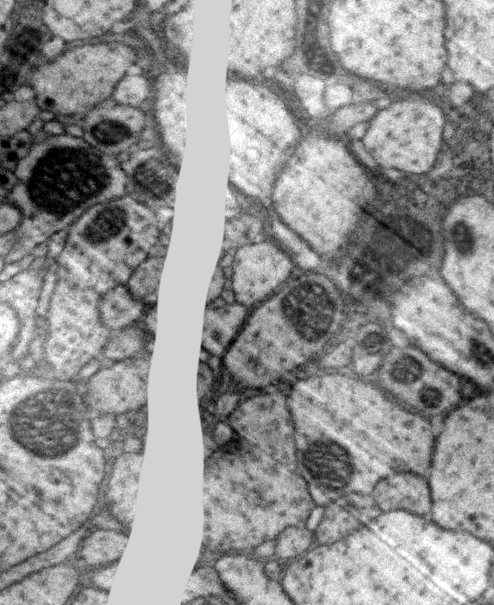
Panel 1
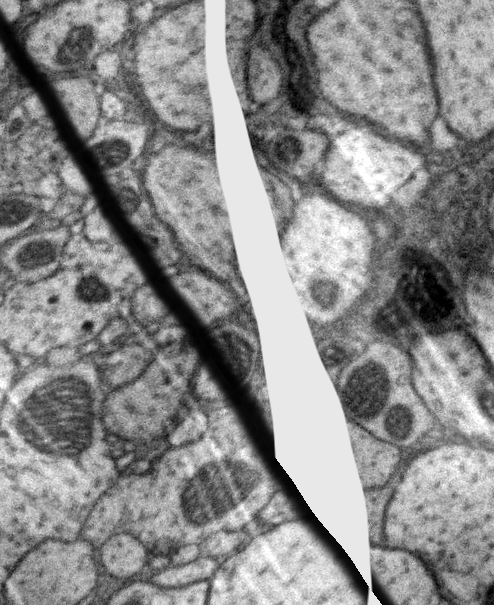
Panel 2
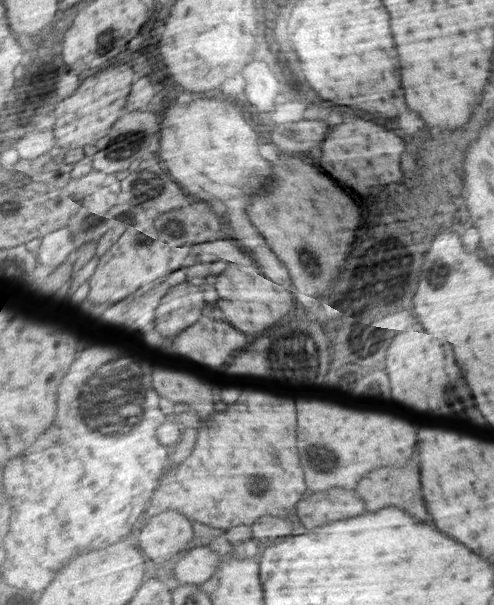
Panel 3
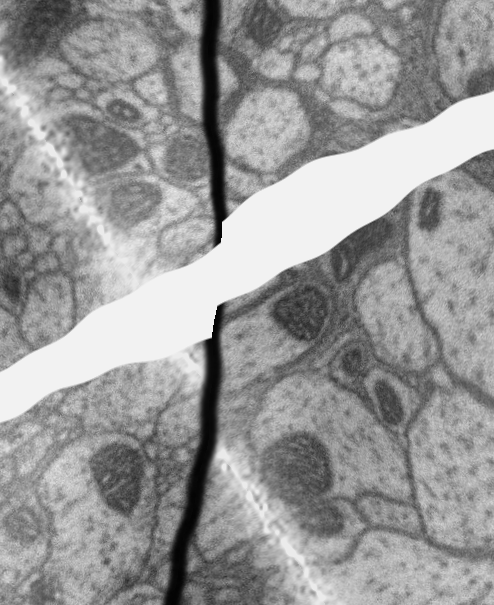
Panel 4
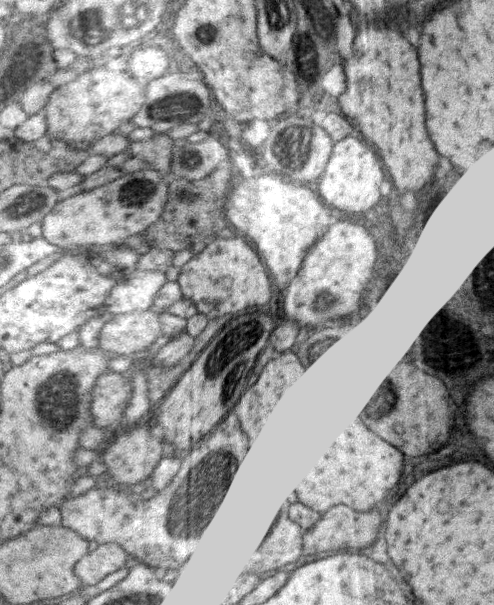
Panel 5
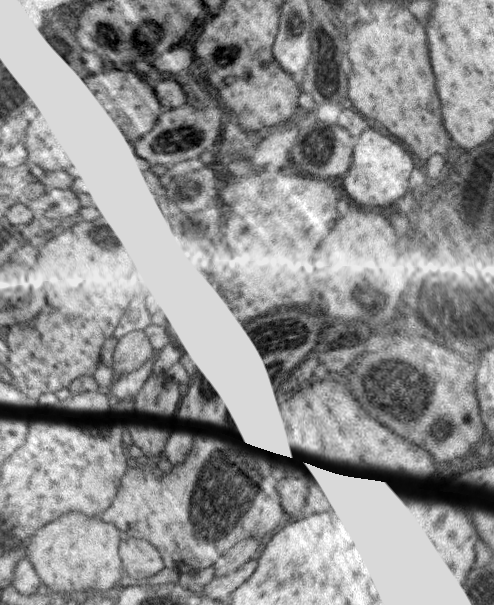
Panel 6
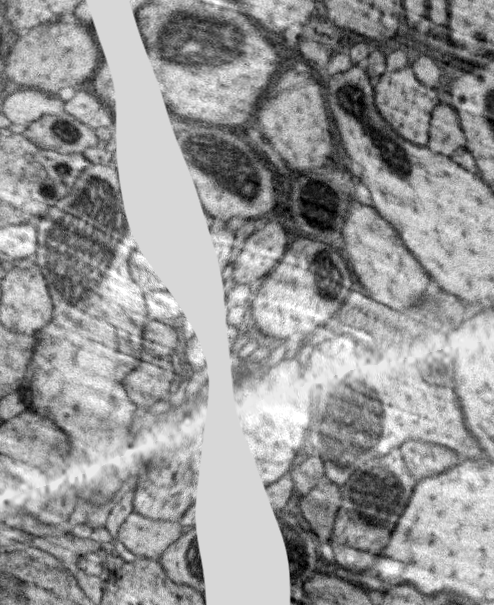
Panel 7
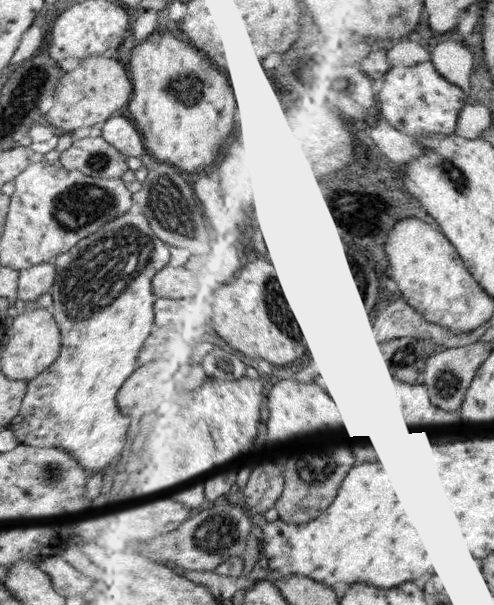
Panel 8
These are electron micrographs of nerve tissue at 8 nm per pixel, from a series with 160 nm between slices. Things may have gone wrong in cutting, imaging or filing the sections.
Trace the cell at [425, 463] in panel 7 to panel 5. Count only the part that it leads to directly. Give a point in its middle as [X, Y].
[342, 527]

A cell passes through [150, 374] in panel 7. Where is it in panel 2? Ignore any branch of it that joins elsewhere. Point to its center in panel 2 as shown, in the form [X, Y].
[141, 411]

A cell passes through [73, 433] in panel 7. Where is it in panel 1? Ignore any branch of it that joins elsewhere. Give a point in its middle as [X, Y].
[104, 247]

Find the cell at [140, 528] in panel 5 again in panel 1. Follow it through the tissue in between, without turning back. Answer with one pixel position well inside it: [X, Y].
[245, 496]

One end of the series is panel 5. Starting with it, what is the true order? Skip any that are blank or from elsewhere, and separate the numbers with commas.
5, 6, 2, 3, 1, 4, 8, 7

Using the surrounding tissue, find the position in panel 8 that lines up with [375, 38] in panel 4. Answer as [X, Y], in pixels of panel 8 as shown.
[436, 77]

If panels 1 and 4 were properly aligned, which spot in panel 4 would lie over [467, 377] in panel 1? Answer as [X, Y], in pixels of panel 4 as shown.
[412, 398]

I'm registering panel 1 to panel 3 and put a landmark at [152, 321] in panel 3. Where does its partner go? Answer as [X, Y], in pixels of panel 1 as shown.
[115, 297]

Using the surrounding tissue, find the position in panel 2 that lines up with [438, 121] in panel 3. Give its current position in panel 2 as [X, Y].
[461, 110]

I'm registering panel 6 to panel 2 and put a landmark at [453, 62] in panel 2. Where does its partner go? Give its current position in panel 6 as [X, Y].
[444, 61]

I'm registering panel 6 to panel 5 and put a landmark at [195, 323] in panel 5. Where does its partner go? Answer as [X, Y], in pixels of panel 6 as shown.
[175, 360]

